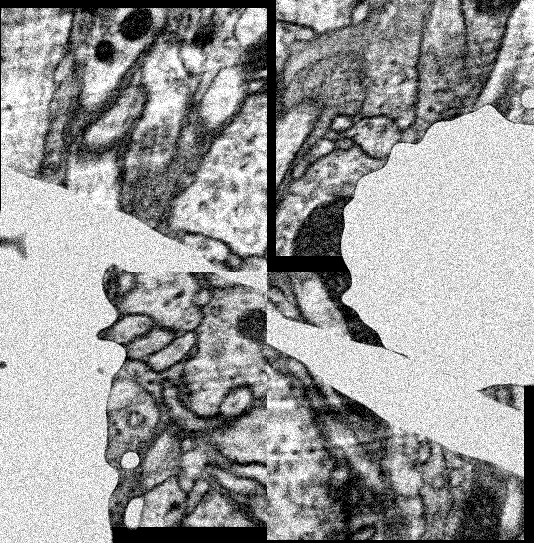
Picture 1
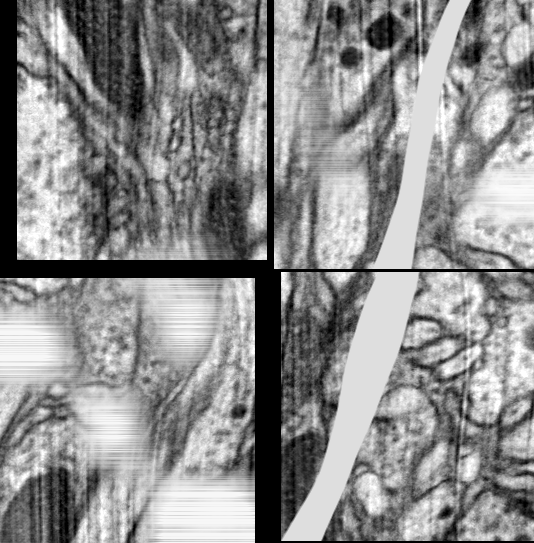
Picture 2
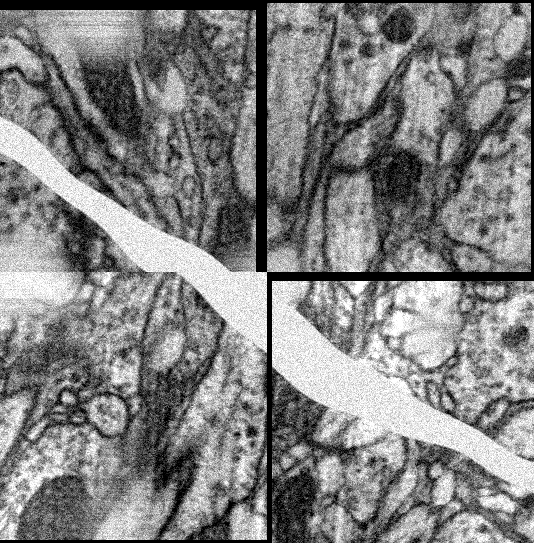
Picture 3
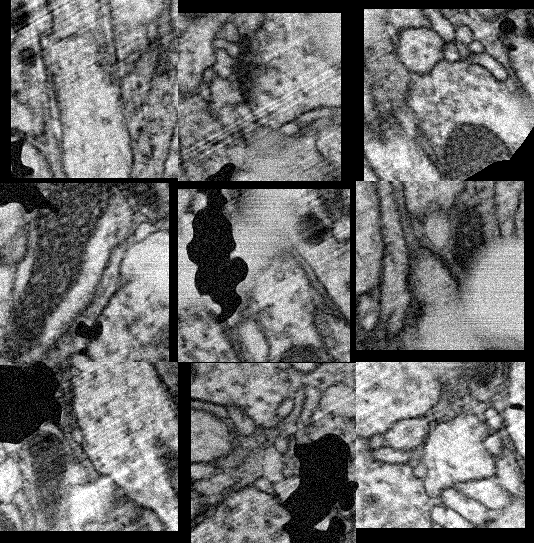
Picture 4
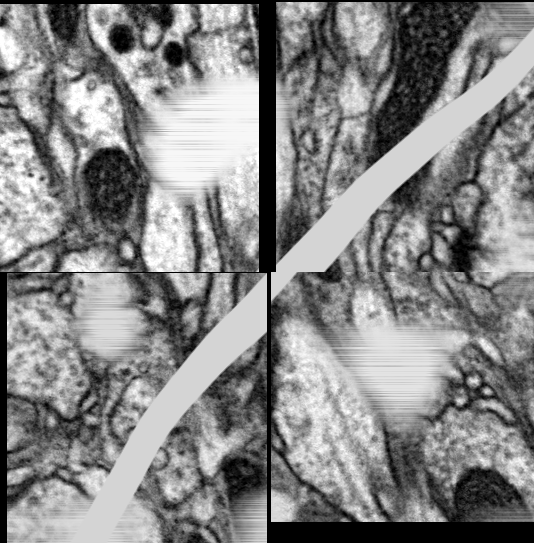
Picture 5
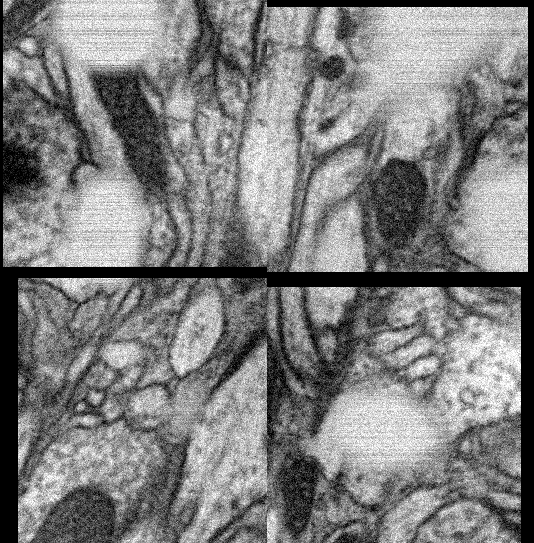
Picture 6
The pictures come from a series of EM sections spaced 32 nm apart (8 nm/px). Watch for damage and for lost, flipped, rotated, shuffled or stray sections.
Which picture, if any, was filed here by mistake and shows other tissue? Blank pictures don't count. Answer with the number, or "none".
none

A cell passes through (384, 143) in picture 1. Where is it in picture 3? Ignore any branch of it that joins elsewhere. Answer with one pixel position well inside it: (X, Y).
(108, 414)

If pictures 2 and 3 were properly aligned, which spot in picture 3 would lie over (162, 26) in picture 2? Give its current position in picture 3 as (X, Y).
(148, 39)

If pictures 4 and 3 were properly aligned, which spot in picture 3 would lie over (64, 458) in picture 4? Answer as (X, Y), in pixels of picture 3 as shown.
(281, 503)

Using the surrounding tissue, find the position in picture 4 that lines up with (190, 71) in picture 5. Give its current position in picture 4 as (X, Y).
(44, 74)

